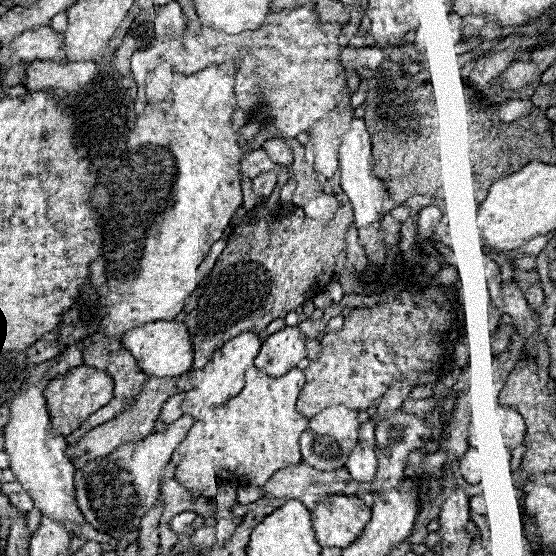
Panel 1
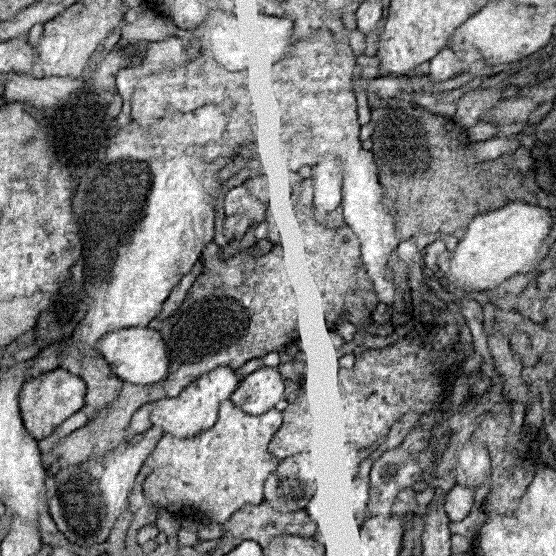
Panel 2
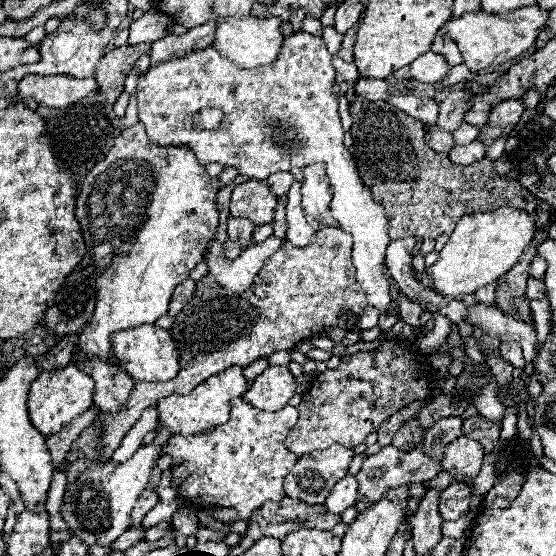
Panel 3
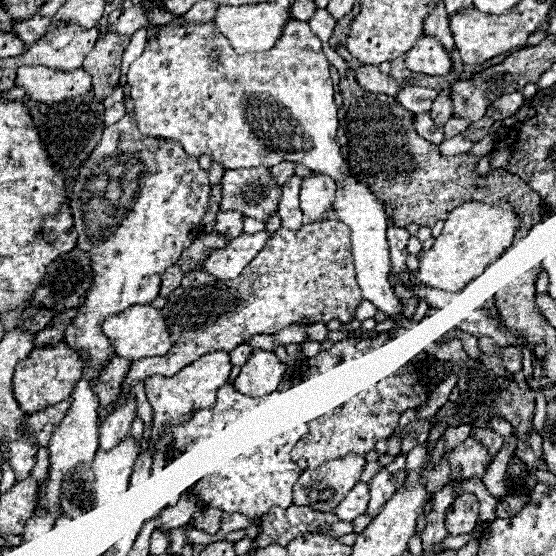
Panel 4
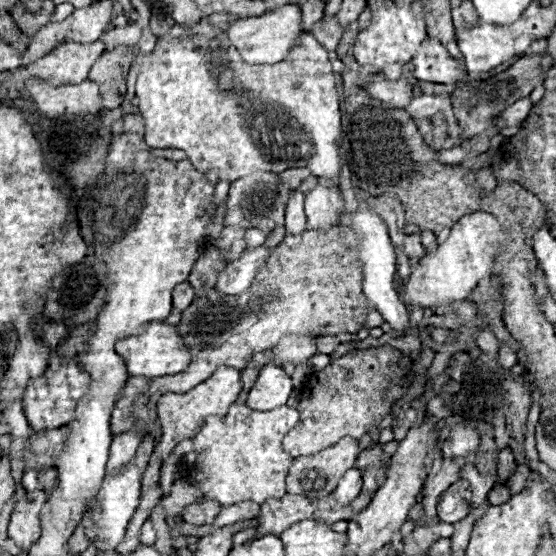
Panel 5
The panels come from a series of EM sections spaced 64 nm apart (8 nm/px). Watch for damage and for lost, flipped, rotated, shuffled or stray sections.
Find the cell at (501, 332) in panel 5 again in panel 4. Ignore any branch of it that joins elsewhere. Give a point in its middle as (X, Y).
(527, 357)

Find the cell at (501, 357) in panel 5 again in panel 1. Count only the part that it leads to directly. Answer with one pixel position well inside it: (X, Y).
(534, 295)

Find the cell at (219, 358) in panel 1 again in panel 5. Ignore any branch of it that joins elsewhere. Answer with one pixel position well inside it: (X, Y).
(182, 416)

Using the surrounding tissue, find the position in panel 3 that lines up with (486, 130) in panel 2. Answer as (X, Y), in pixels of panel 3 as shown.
(470, 133)

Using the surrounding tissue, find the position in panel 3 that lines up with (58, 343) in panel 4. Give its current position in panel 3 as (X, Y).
(70, 362)

